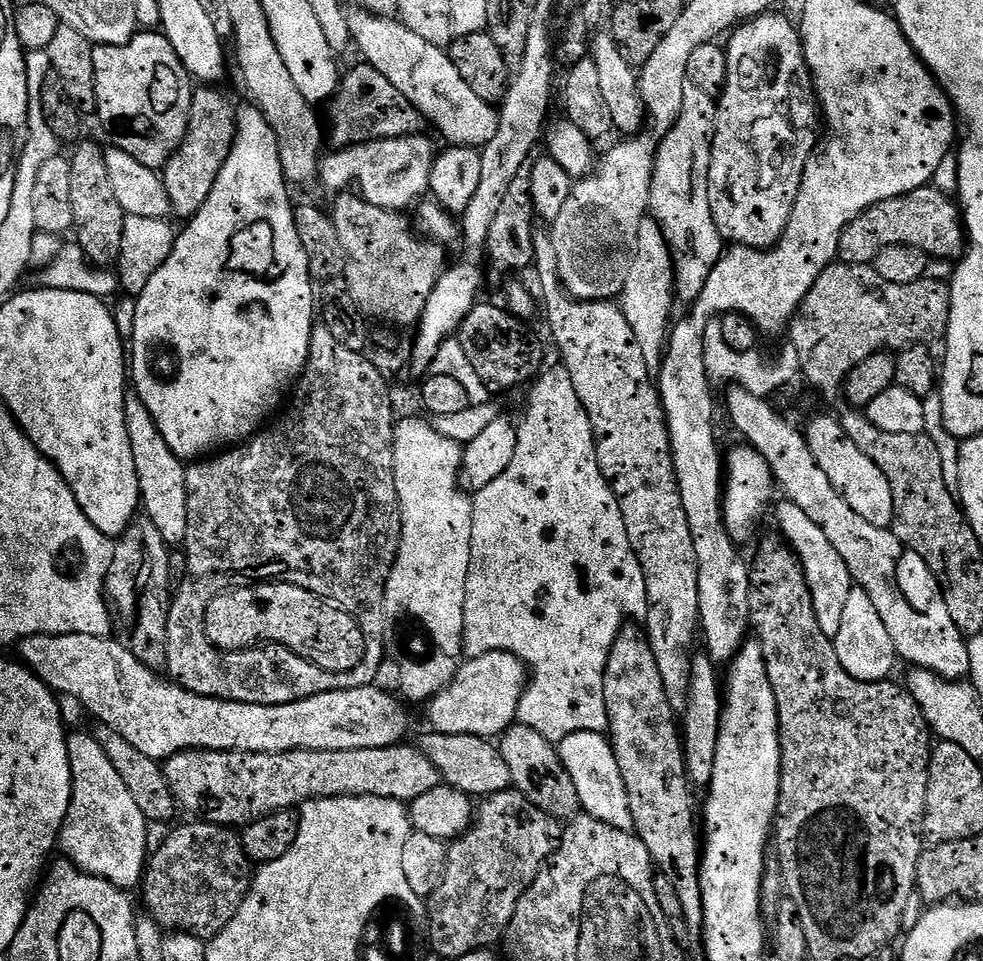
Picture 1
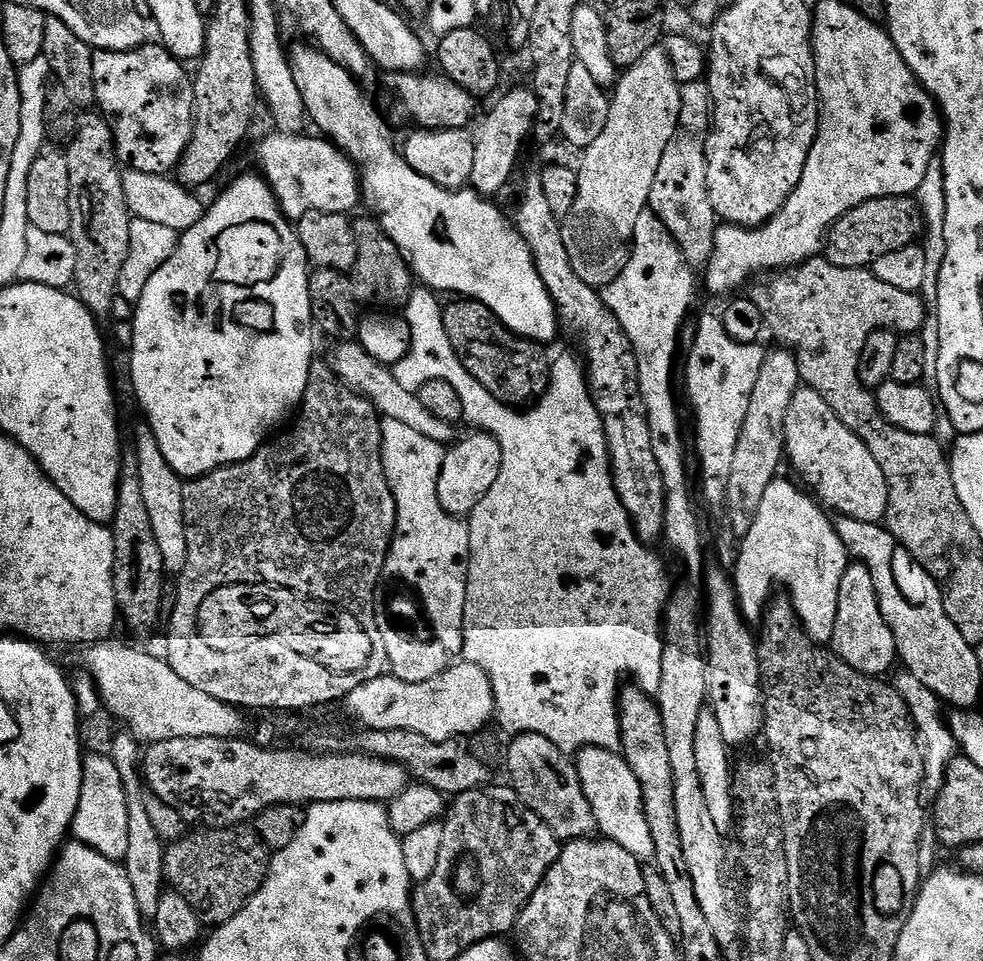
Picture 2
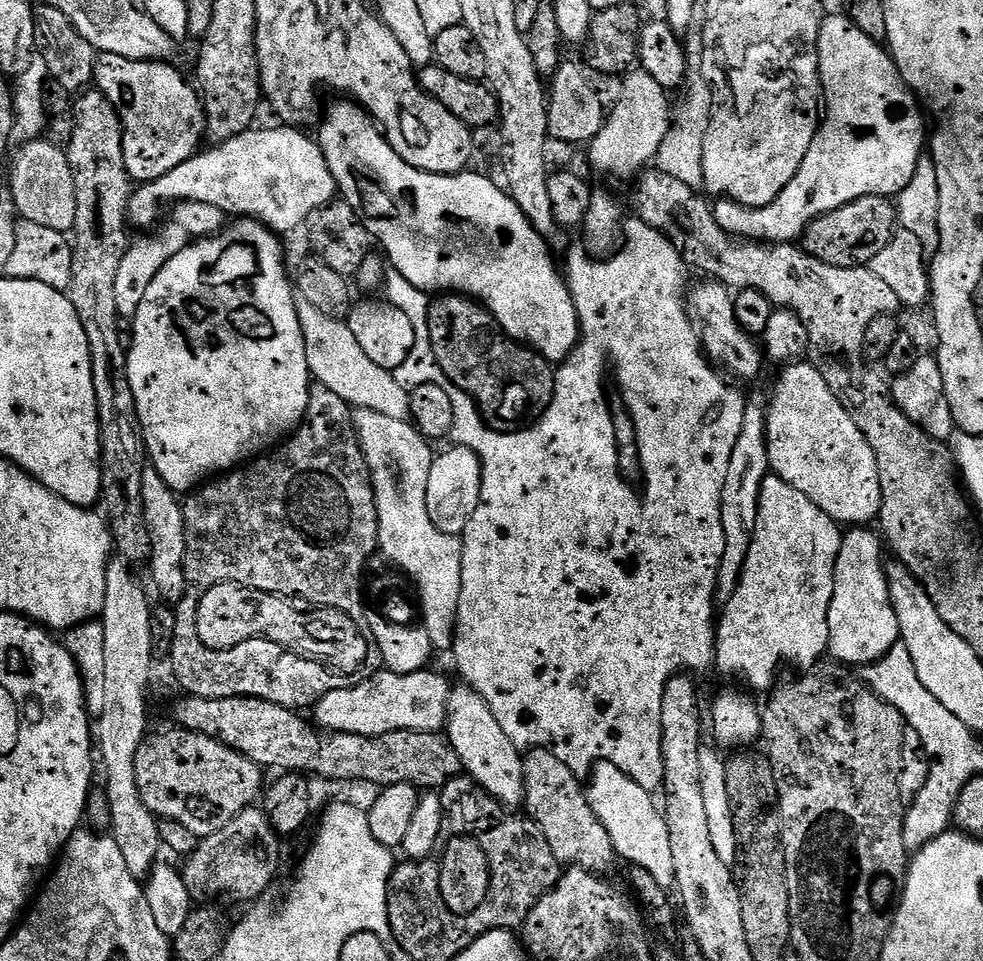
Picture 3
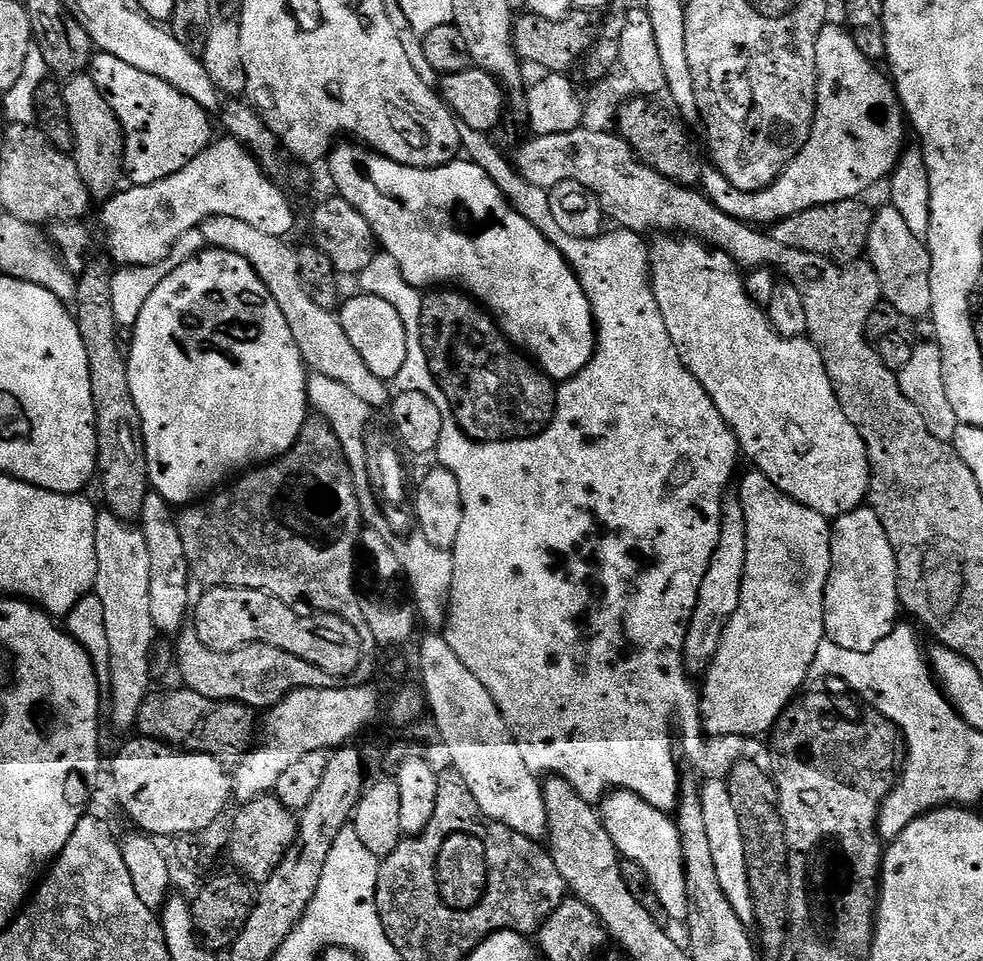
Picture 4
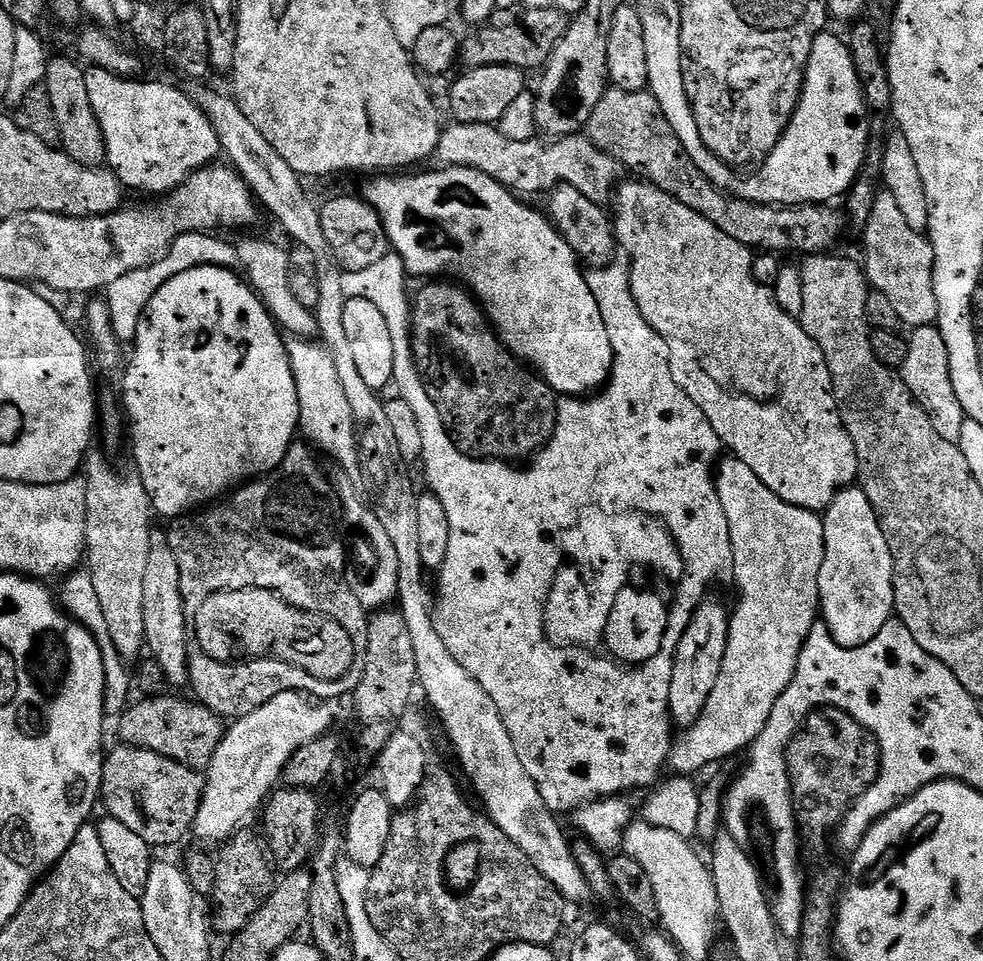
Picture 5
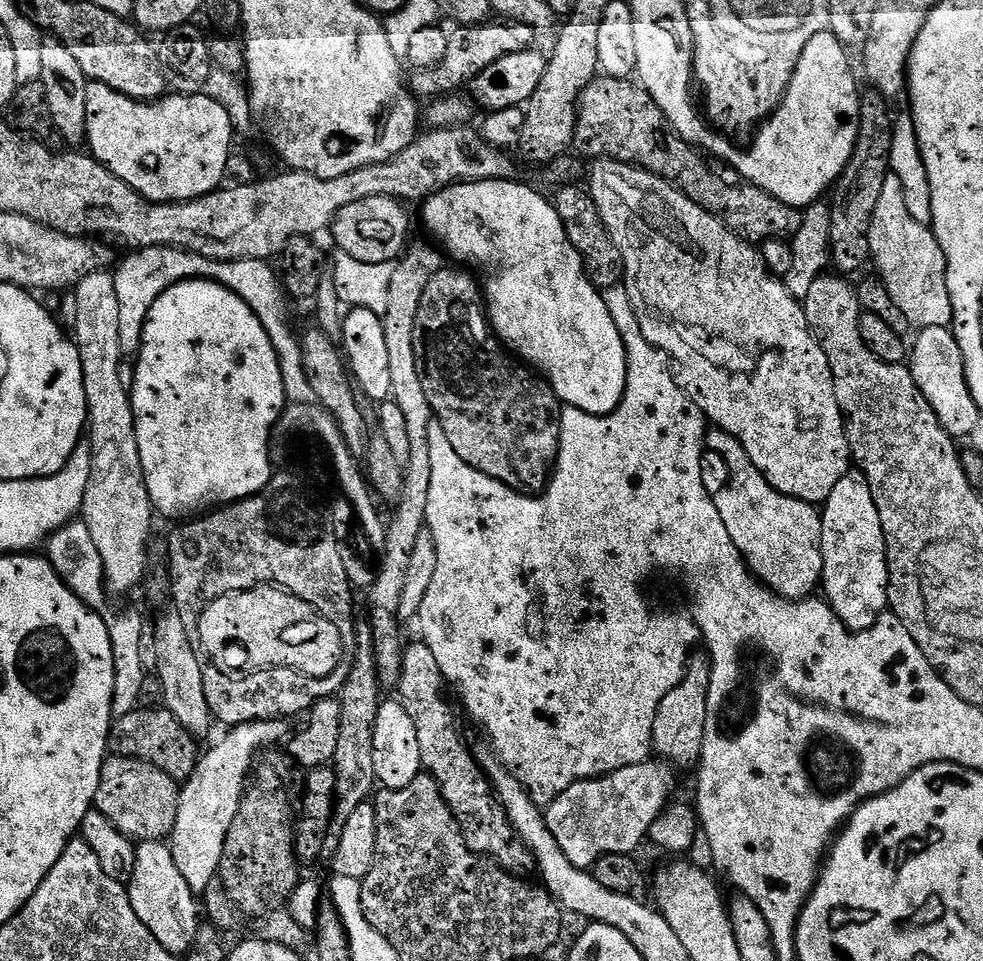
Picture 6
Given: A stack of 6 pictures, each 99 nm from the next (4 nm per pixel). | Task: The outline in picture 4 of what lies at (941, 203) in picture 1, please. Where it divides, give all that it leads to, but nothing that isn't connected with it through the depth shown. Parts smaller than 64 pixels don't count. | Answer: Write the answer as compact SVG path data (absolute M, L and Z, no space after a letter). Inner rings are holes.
M863 199L843 200L833 204L814 206L798 214L786 217L771 225L770 235L781 246L802 250L806 254L818 254L837 264L851 264L865 255L870 238L873 209L864 205Z

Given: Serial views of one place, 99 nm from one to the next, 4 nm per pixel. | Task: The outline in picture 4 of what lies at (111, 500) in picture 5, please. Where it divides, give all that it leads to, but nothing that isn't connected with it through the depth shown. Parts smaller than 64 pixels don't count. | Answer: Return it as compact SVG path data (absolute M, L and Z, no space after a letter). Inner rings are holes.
M107 510L101 511L96 518L94 554L96 555L96 587L94 595L102 602L102 611L106 613L106 639L110 642L110 678L108 679L107 687L109 689L112 688L112 720L120 728L131 729L138 718L138 710L142 706L142 702L150 695L150 687L148 688L148 686L153 683L147 658L149 657L150 646L157 639L158 633L154 622L150 618L150 554L146 550L146 538L140 533L139 527L118 519L116 515Z

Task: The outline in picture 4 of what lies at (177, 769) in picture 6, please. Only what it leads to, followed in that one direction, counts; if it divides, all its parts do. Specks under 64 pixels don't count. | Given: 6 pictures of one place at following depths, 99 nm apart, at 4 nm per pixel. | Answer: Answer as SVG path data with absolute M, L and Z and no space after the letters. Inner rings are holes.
M180 686L177 692L153 691L147 696L138 710L134 728L140 731L137 733L141 737L160 740L185 752L204 752L225 758L231 752L243 753L253 743L252 735L258 732L256 716L253 709L237 700L211 700L187 686Z

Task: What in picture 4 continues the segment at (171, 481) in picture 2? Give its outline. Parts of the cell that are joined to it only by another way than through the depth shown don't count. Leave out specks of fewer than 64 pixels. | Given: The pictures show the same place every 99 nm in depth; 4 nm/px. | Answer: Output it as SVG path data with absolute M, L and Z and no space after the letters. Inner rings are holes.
M149 491L146 502L142 502L138 527L146 538L146 550L150 554L150 618L157 633L168 638L175 637L185 627L187 620L184 619L187 616L189 619L190 605L194 600L194 595L188 589L190 567L186 550L182 550L182 534L176 525L177 519L173 505L165 502L158 493Z

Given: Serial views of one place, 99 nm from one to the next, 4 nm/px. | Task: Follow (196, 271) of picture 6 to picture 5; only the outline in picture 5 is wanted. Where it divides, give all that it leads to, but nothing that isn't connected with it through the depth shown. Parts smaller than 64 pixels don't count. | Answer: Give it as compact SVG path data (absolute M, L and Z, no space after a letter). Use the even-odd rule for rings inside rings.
M184 232L170 245L165 256L161 256L159 260L153 260L145 268L139 268L130 274L122 274L118 282L108 287L106 299L110 306L110 322L114 322L114 334L117 340L135 341L140 319L150 298L154 298L154 294L158 294L158 290L162 290L162 286L166 286L166 282L170 282L170 278L174 278L178 273L203 264L213 264L219 268L230 269L237 267L238 257L235 247L231 243L228 245L226 241L219 240L216 236L219 235L206 232ZM288 336L284 341L294 374L294 386L298 386L299 431L303 435L305 432L309 441L316 440L315 447L321 453L324 451L326 455L333 456L344 467L345 474L356 482L360 478L360 459L356 449L354 414L350 414L350 401L346 398L346 390L342 390L342 381L338 378L331 352L323 343L316 342L315 339L299 336Z

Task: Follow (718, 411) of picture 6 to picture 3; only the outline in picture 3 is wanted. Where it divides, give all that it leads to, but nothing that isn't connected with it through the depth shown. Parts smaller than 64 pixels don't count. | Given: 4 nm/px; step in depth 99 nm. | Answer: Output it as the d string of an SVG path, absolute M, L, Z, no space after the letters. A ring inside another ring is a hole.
M719 282L704 283L708 284L698 285L693 292L691 289L686 304L702 329L702 347L709 361L721 360L730 371L737 372L740 376L758 375L762 348L753 337L748 335L746 330L742 330L742 326L734 314L733 293ZM793 362L783 369L776 380L772 401L766 404L768 414L768 467L771 475L782 478L794 490L806 494L818 510L822 510L841 526L868 526L879 517L882 486L878 482L878 458L870 450L870 442L858 430L854 418L826 386L826 378L810 362Z

